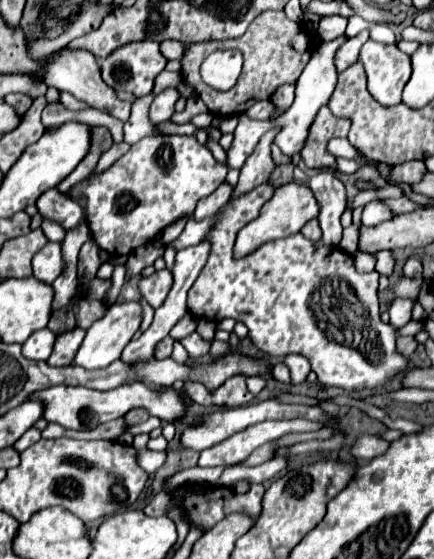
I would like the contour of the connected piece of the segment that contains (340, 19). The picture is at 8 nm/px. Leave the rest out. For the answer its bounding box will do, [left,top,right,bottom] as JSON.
[318,16,348,40]

